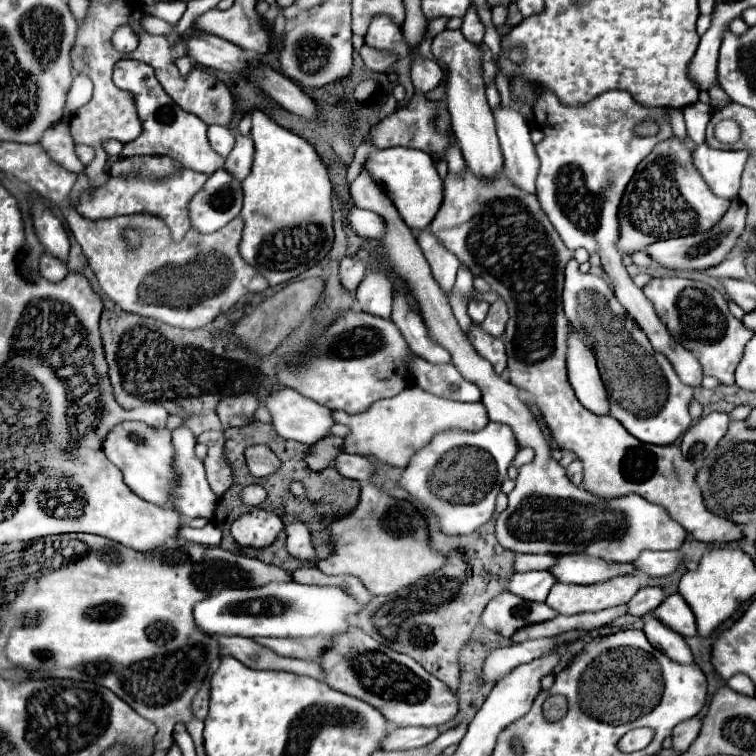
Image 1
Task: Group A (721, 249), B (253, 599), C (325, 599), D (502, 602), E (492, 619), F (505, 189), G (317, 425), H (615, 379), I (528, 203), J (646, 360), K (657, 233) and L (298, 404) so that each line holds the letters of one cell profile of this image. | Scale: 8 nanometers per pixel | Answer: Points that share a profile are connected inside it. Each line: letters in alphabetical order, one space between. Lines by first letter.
A
B C
D E
F I
G L
H J
K

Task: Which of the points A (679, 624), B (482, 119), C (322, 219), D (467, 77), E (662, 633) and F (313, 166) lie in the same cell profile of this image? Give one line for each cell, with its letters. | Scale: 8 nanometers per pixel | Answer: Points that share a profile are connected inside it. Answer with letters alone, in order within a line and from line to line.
A
B D
C F
E

